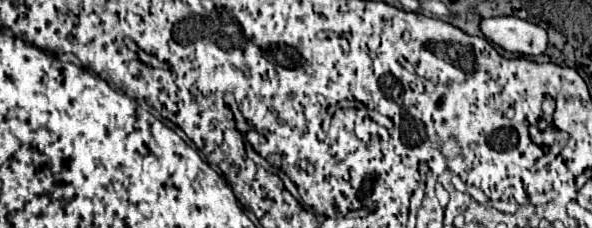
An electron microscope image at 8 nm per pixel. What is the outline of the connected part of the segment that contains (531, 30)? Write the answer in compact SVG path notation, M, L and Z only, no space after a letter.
M515 16L481 20L483 34L507 52L523 56L539 56L547 50L547 32L527 20Z

